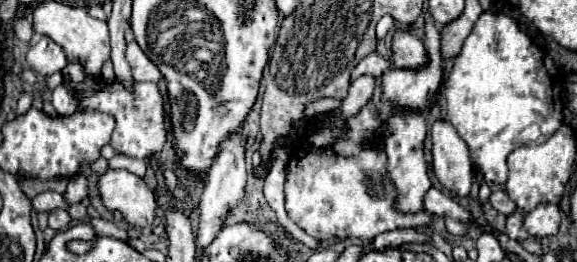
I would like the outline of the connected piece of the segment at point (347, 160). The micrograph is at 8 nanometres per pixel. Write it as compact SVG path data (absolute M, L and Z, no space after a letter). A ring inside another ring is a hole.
M369 101L357 115L343 119L335 113L335 119L323 119L323 129L317 129L303 143L305 155L293 155L287 169L285 181L285 209L291 221L295 221L305 233L317 241L329 239L361 239L373 241L379 233L421 227L429 223L425 211L403 213L395 209L397 193L395 185L387 173L387 155L381 145L381 125L379 109ZM337 143L337 155L335 155ZM381 177L383 193L381 197L369 195L367 179Z

